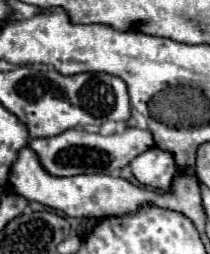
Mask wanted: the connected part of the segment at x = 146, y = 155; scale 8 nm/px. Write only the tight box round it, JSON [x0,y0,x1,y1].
[132,147,178,191]

